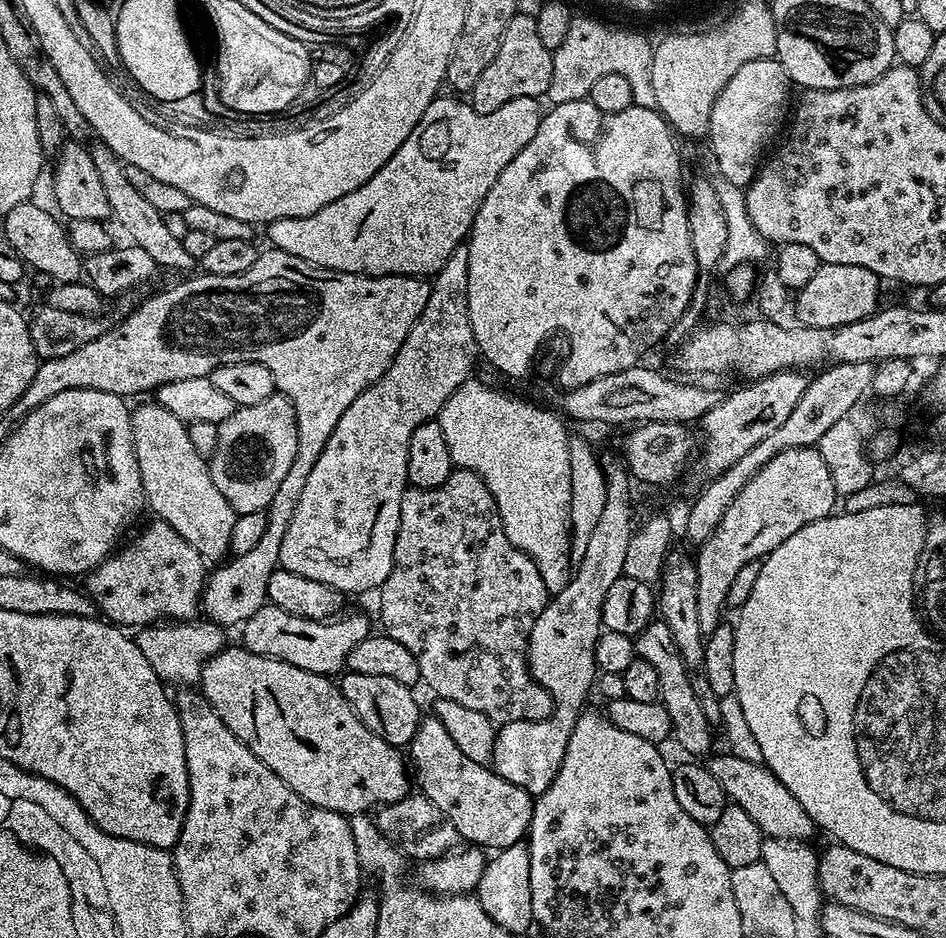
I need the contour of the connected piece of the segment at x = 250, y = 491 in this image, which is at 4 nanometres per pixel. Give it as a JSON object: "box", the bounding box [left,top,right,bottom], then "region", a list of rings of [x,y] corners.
{"box":[208,394,298,514],"region":[[[273,394],[266,402],[258,402],[258,406],[237,407],[230,418],[226,418],[218,426],[218,442],[216,449],[208,460],[210,478],[218,490],[222,490],[222,498],[230,502],[230,506],[238,514],[263,512],[268,507],[270,498],[274,498],[282,478],[294,466],[294,454],[298,450],[298,426],[292,404],[286,397]]]}

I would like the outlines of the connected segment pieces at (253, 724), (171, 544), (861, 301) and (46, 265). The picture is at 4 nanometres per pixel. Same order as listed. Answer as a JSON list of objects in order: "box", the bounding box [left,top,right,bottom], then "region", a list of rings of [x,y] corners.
[{"box":[198,646,410,817],"region":[[[228,646],[204,663],[198,688],[218,718],[230,726],[232,733],[260,761],[270,766],[270,770],[274,770],[274,774],[278,774],[294,794],[314,806],[343,812],[350,817],[398,802],[410,792],[410,768],[405,753],[403,756],[397,745],[386,742],[364,725],[362,718],[354,714],[350,702],[346,702],[340,693],[340,685],[335,679],[290,666],[269,656],[259,656],[243,646]]]},{"box":[86,518,206,630],"region":[[[159,518],[153,519],[153,524],[148,524],[128,545],[125,543],[123,546],[117,547],[113,551],[111,556],[100,563],[97,568],[92,569],[91,572],[87,573],[86,580],[88,580],[88,588],[86,587],[87,595],[92,597],[92,603],[96,605],[97,609],[111,623],[117,626],[123,626],[128,630],[139,630],[141,628],[147,628],[153,624],[159,624],[161,622],[175,622],[177,620],[190,620],[193,619],[201,611],[202,608],[202,597],[204,594],[204,585],[206,583],[206,561],[203,556],[198,554],[198,550],[194,550],[194,546],[190,546],[190,542],[186,542],[186,538],[182,538],[177,532],[170,527],[165,520]]]},{"box":[795,264,882,328],"region":[[[821,264],[804,286],[795,289],[795,323],[801,328],[837,328],[850,322],[858,322],[867,316],[874,316],[882,304],[880,287],[880,277],[866,270],[866,266]]]},{"box":[2,202,82,284],"region":[[[36,202],[19,204],[3,216],[2,236],[10,242],[10,246],[14,246],[29,269],[37,268],[42,275],[49,276],[49,281],[58,284],[75,284],[82,276],[82,256],[74,250],[68,238],[67,227],[53,216],[46,209],[39,208]]]}]

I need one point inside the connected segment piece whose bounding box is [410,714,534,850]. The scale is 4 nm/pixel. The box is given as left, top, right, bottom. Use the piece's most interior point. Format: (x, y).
(488, 811)

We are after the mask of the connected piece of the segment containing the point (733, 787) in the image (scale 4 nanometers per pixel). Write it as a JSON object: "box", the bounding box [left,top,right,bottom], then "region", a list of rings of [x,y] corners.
{"box":[706,754,818,841],"region":[[[712,754],[707,757],[706,766],[714,778],[722,786],[725,796],[731,803],[742,806],[754,822],[758,822],[761,832],[765,837],[774,839],[790,839],[798,841],[811,841],[811,836],[818,832],[816,823],[806,814],[802,802],[782,786],[782,782],[769,770],[767,766],[758,761],[746,761],[731,754],[716,756]]]}

